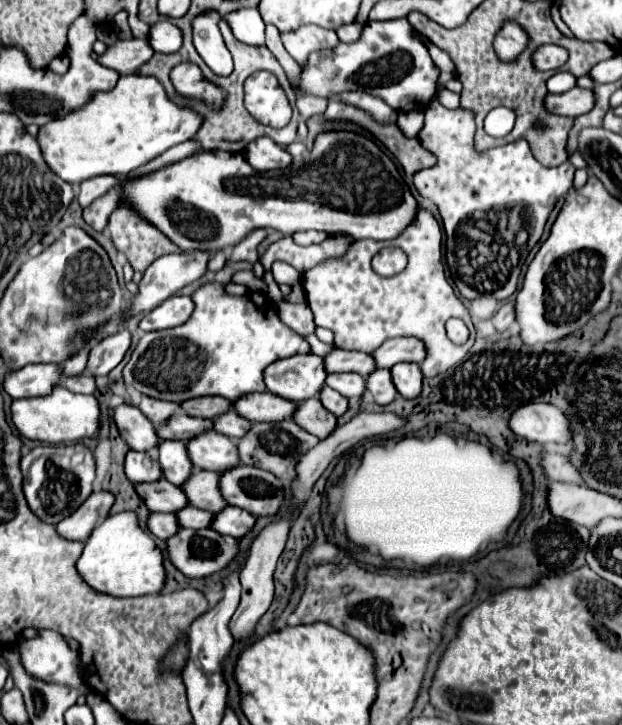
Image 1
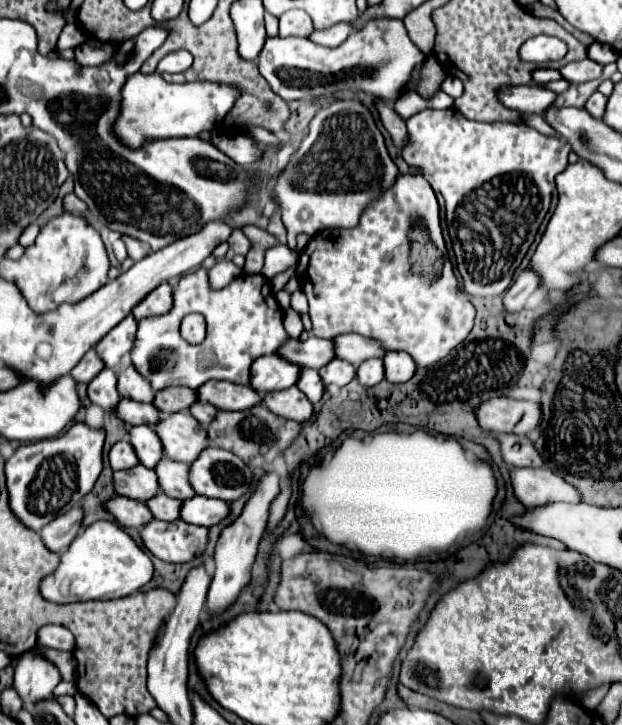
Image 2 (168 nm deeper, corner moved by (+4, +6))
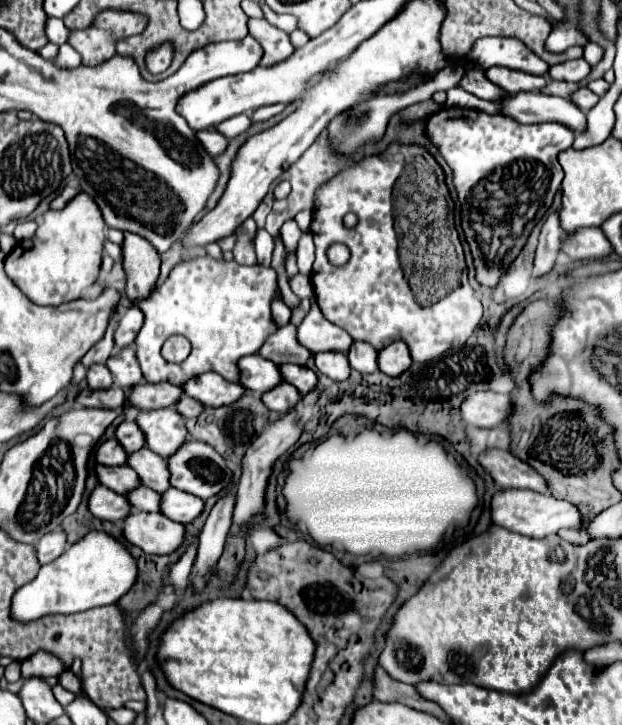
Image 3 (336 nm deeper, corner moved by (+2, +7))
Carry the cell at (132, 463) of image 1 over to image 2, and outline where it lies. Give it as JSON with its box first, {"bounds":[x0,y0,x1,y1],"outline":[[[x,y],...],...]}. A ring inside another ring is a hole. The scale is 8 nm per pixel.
{"bounds":[110,441,138,471],"outline":[[[118,441],[112,449],[110,449],[110,465],[114,471],[120,471],[120,469],[132,469],[136,467],[138,457],[136,457],[136,451],[132,449],[132,445],[128,441]]]}

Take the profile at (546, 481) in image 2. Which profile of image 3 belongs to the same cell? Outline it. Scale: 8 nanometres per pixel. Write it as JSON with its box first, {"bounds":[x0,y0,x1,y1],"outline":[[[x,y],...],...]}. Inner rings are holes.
{"bounds":[478,448,548,492],"outline":[[[490,448],[478,456],[480,466],[494,478],[500,488],[528,488],[534,492],[548,492],[544,478],[526,462],[510,456],[508,450]]]}

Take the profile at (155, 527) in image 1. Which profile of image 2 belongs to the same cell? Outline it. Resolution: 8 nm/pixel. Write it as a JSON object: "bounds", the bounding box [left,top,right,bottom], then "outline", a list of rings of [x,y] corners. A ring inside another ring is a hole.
{"bounds":[106,497,152,527],"outline":[[[114,497],[106,503],[106,509],[118,519],[122,527],[144,527],[146,521],[152,519],[152,513],[148,513],[144,503],[138,503],[128,497]]]}

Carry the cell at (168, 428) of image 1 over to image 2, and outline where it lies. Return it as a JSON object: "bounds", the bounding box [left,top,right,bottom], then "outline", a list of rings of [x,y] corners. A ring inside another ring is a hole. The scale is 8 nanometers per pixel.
{"bounds":[116,399,162,429],"outline":[[[122,399],[116,409],[116,415],[130,425],[148,425],[154,429],[156,421],[160,419],[162,413],[154,405],[144,405],[144,403],[138,403],[132,399]]]}

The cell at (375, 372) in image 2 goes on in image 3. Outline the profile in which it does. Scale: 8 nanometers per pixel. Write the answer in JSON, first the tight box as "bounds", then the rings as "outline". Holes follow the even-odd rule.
{"bounds":[348,340,378,374],"outline":[[[354,340],[354,344],[350,346],[348,362],[354,370],[362,372],[362,374],[372,374],[374,370],[378,370],[378,356],[376,356],[376,348],[370,348],[370,344],[362,342],[362,340]]]}

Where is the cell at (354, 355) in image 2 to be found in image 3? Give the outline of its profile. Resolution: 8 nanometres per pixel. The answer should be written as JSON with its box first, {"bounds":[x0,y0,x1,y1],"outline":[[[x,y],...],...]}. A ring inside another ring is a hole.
{"bounds":[298,302,354,354],"outline":[[[312,302],[308,316],[298,326],[298,342],[304,344],[306,348],[310,348],[310,352],[316,354],[316,352],[326,352],[326,350],[348,352],[348,348],[354,340],[346,330],[328,322],[322,316],[318,304]]]}

